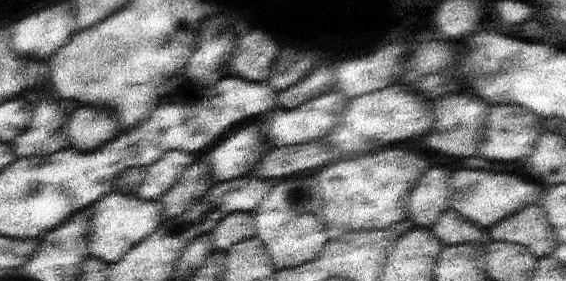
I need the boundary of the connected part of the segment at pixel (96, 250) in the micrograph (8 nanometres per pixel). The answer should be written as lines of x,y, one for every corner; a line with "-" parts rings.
108,194
87,210
90,211
88,249
93,257
102,259
108,265
124,259
128,250
154,234
165,220
160,201
143,200
136,195

